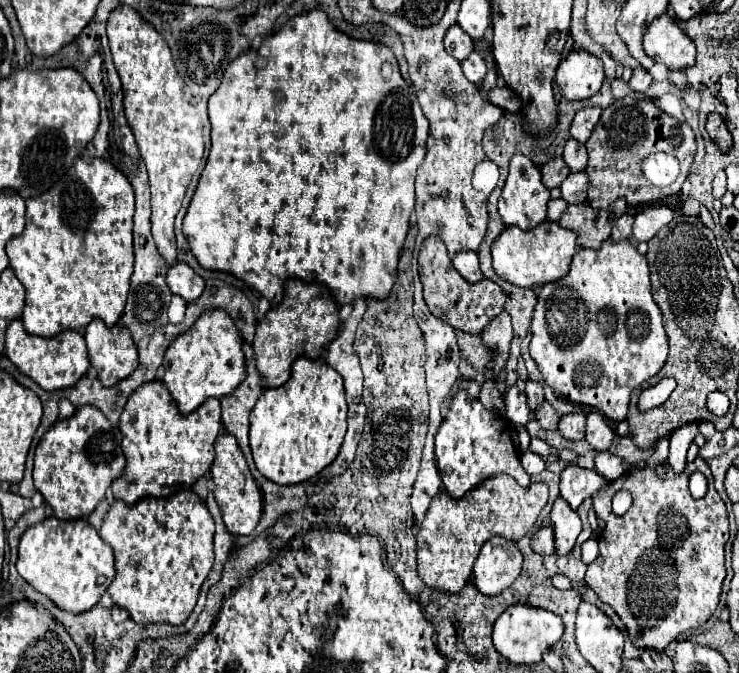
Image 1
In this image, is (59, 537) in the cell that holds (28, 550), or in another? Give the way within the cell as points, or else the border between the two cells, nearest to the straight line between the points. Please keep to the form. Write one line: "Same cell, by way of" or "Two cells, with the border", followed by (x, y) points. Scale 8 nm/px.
Same cell, by way of (54, 550)

